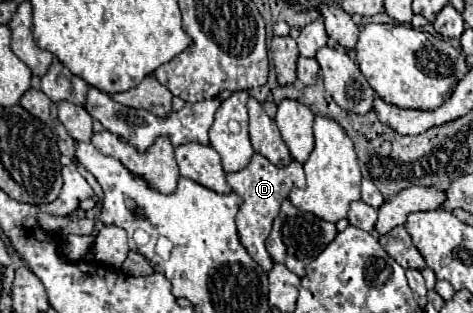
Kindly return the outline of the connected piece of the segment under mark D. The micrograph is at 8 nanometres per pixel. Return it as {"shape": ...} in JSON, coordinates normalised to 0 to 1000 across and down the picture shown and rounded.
{"shape":[[[539,489],[531,521],[518,540],[510,540],[501,553],[480,553],[480,585],[514,636],[514,655],[505,661],[505,681],[497,700],[505,770],[522,796],[522,808],[569,872],[581,840],[569,821],[569,808],[560,802],[560,764],[569,757],[577,700],[590,687],[594,649],[611,629],[611,610],[619,597],[645,597],[641,527],[628,514],[615,514],[607,534],[581,534],[556,495]]]}

